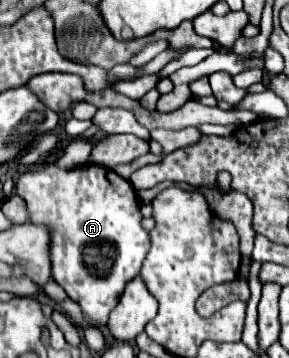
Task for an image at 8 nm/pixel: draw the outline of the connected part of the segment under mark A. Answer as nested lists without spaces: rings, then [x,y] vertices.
[[[86,163],[84,167],[70,171],[64,171],[56,165],[46,165],[42,169],[22,173],[16,183],[16,195],[20,195],[26,203],[28,221],[46,225],[52,231],[52,279],[68,293],[72,301],[82,307],[82,313],[88,321],[104,327],[110,311],[116,307],[120,295],[124,293],[126,283],[140,273],[142,261],[150,247],[148,231],[144,231],[140,225],[140,203],[130,181],[96,163]]]

